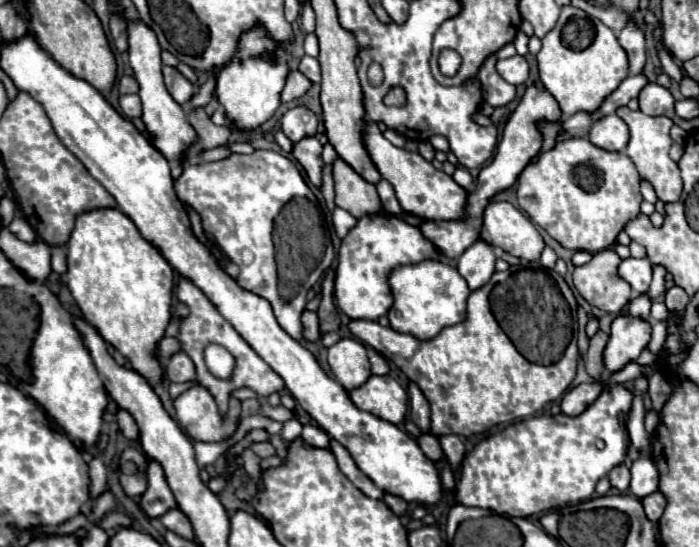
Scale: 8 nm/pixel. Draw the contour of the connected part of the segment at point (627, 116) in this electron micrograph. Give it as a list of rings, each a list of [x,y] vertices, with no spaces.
[[[620,107],[616,111],[616,115],[630,129],[630,141],[628,141],[628,147],[626,147],[626,155],[634,161],[640,177],[654,185],[654,189],[658,193],[658,199],[662,203],[678,201],[682,197],[680,169],[668,155],[670,145],[672,145],[672,137],[670,137],[670,127],[674,125],[672,119],[668,119],[668,117],[650,117],[650,115],[644,115],[642,111],[630,111],[628,107]]]

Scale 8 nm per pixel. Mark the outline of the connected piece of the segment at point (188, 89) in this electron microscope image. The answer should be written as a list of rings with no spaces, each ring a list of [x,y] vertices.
[[[164,67],[162,73],[164,73],[164,83],[168,93],[174,97],[176,103],[186,105],[194,95],[194,85],[174,67]]]

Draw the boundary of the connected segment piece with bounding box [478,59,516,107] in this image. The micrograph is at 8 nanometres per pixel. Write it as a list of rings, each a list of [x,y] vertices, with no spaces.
[[[486,59],[478,71],[478,79],[482,81],[484,99],[492,107],[502,107],[516,97],[516,87],[504,81],[496,71],[496,59]]]

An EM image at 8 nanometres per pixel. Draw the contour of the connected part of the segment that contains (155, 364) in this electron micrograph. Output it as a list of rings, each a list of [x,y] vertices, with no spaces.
[[[96,209],[78,215],[74,231],[68,241],[68,289],[82,309],[84,319],[100,333],[100,337],[116,347],[130,363],[130,367],[140,373],[152,387],[162,381],[162,365],[156,357],[156,345],[164,337],[170,323],[172,309],[172,289],[174,289],[174,269],[152,247],[136,225],[120,209]]]

